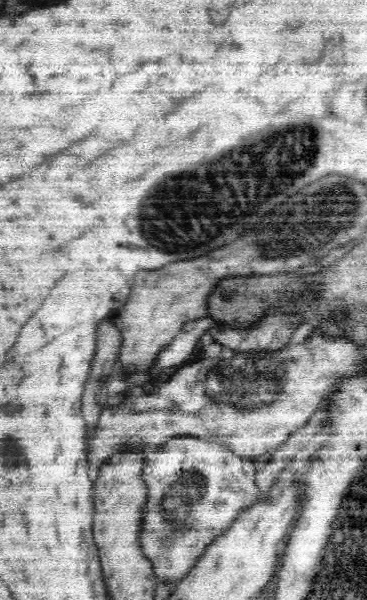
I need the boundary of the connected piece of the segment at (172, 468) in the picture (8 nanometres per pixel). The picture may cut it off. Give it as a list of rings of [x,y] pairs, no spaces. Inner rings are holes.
[[[190,436],[171,439],[163,446],[149,446],[144,452],[142,477],[147,486],[147,502],[142,512],[138,550],[150,563],[154,578],[161,582],[183,580],[196,566],[197,560],[218,536],[227,532],[241,512],[269,499],[269,494],[259,492],[255,486],[255,466],[249,458],[235,456],[225,446]]]

